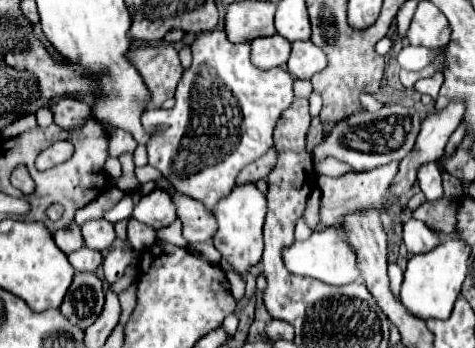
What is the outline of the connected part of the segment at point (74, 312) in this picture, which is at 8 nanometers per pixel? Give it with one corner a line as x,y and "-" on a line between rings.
76,272
60,306
60,312
70,320
70,324
86,330
90,324
96,322
102,306
102,280
92,272

